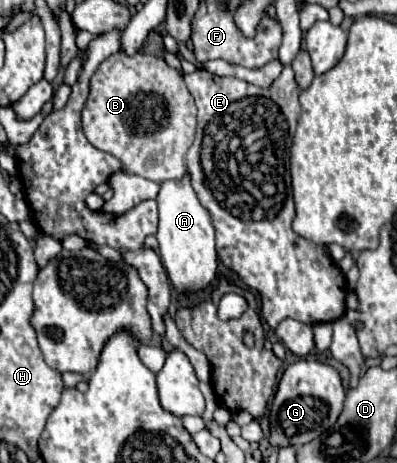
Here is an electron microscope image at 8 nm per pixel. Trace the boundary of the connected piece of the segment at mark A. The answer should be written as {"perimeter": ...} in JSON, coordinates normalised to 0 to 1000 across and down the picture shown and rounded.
{"perimeter":[[[466,374],[461,387],[411,391],[401,400],[395,443],[401,443],[401,551],[411,577],[451,629],[496,633],[516,624],[547,594],[547,546],[542,508],[526,456],[501,438],[491,408],[481,404],[481,378]]]}

